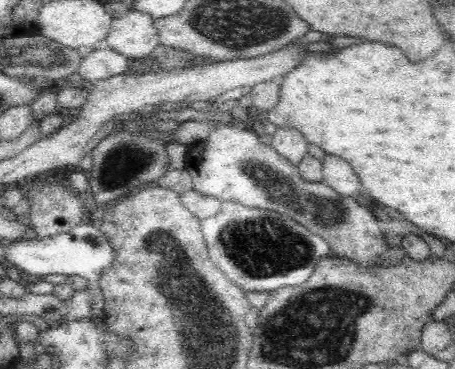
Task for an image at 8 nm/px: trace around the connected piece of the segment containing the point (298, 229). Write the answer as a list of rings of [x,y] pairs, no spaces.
[[[223,200],[219,211],[202,219],[200,226],[211,261],[231,282],[245,291],[270,292],[277,288],[301,285],[314,272],[319,259],[329,255],[327,253],[330,251],[329,244],[321,236],[311,233],[288,215],[249,207],[235,200]]]

